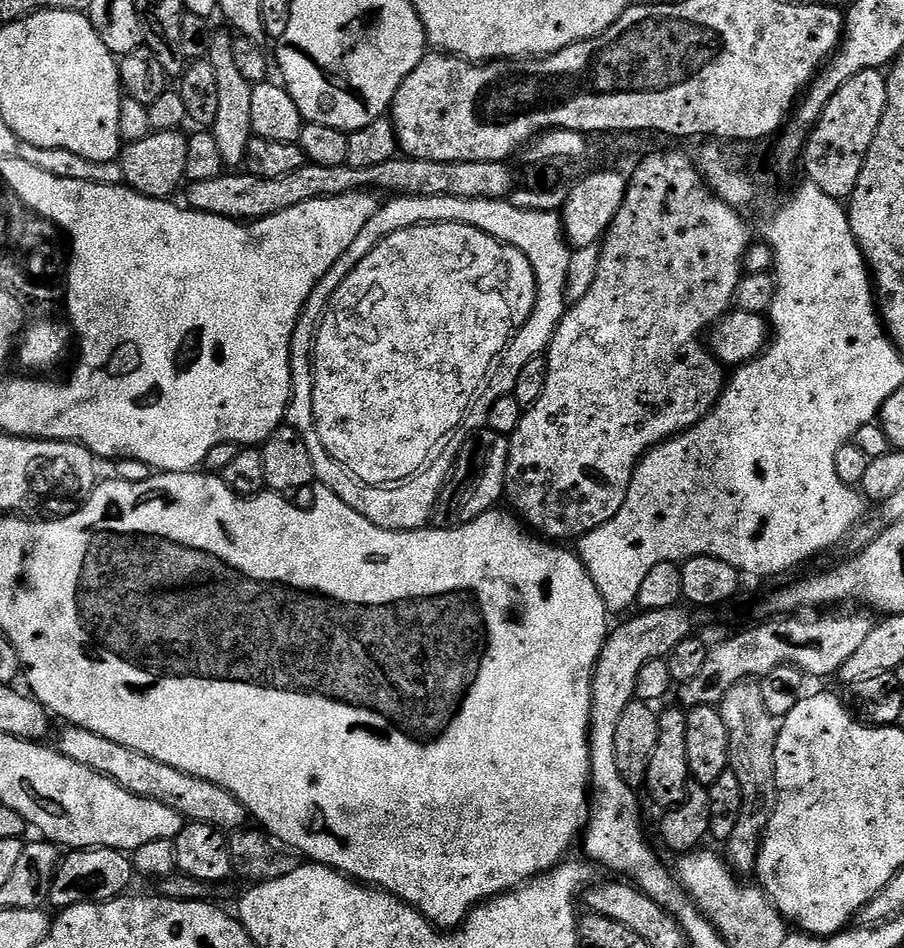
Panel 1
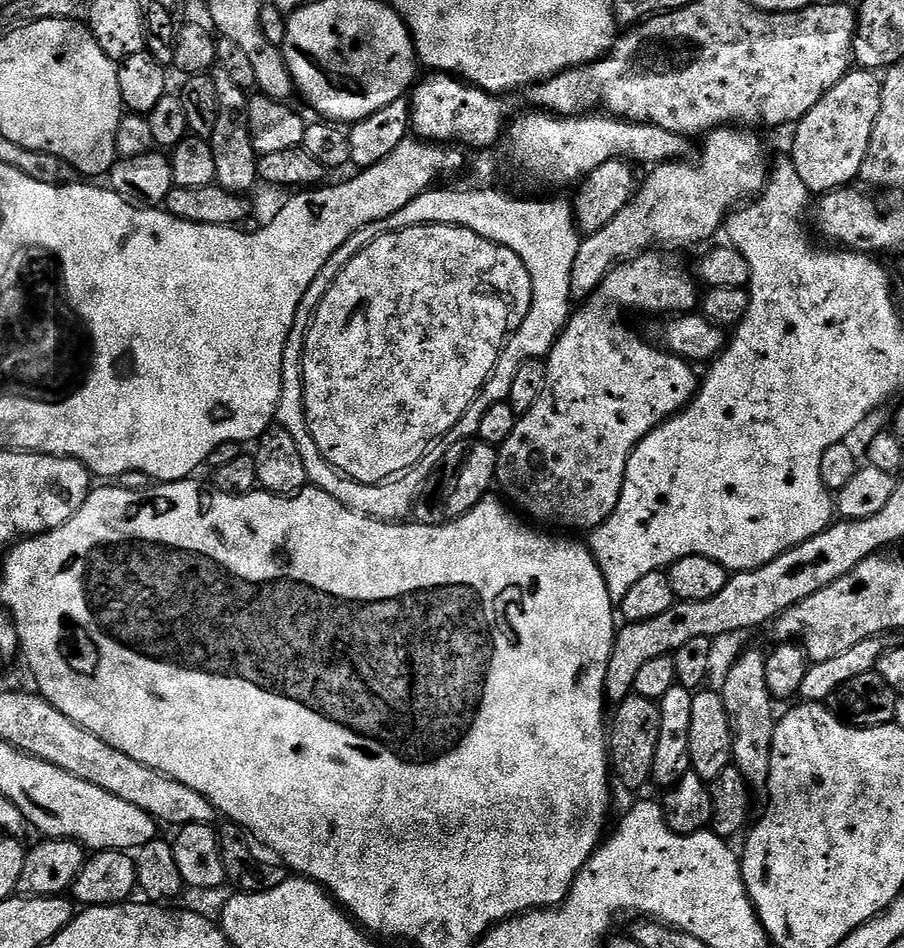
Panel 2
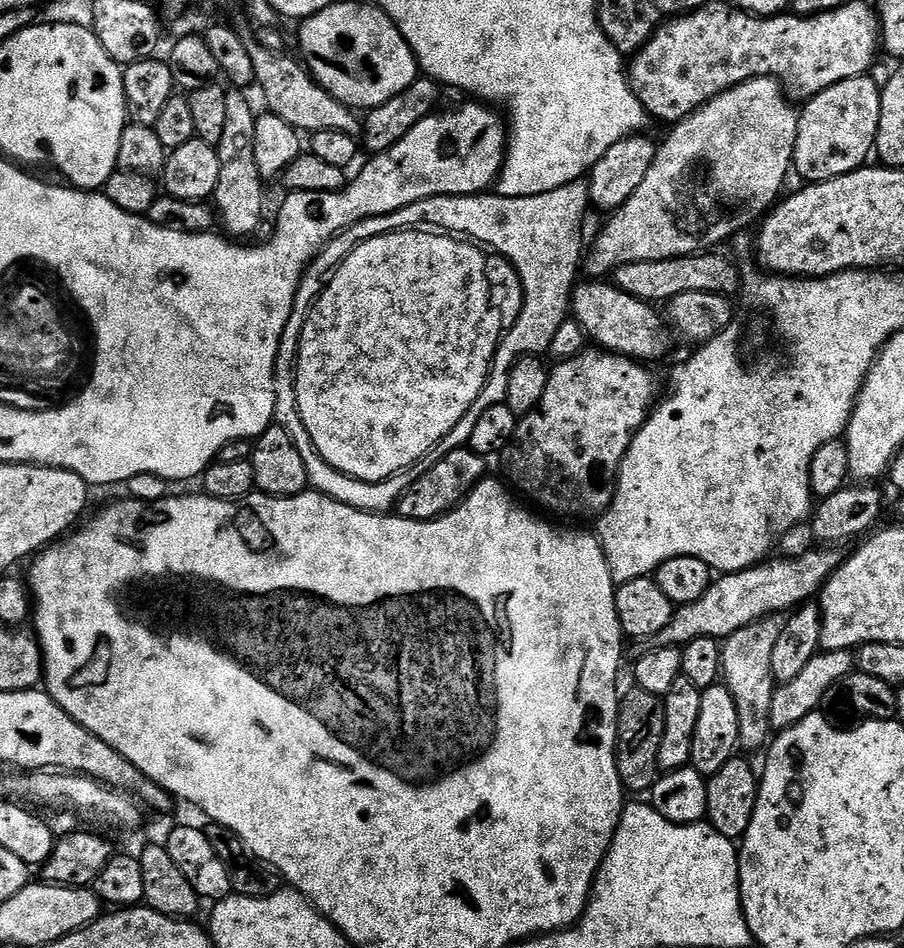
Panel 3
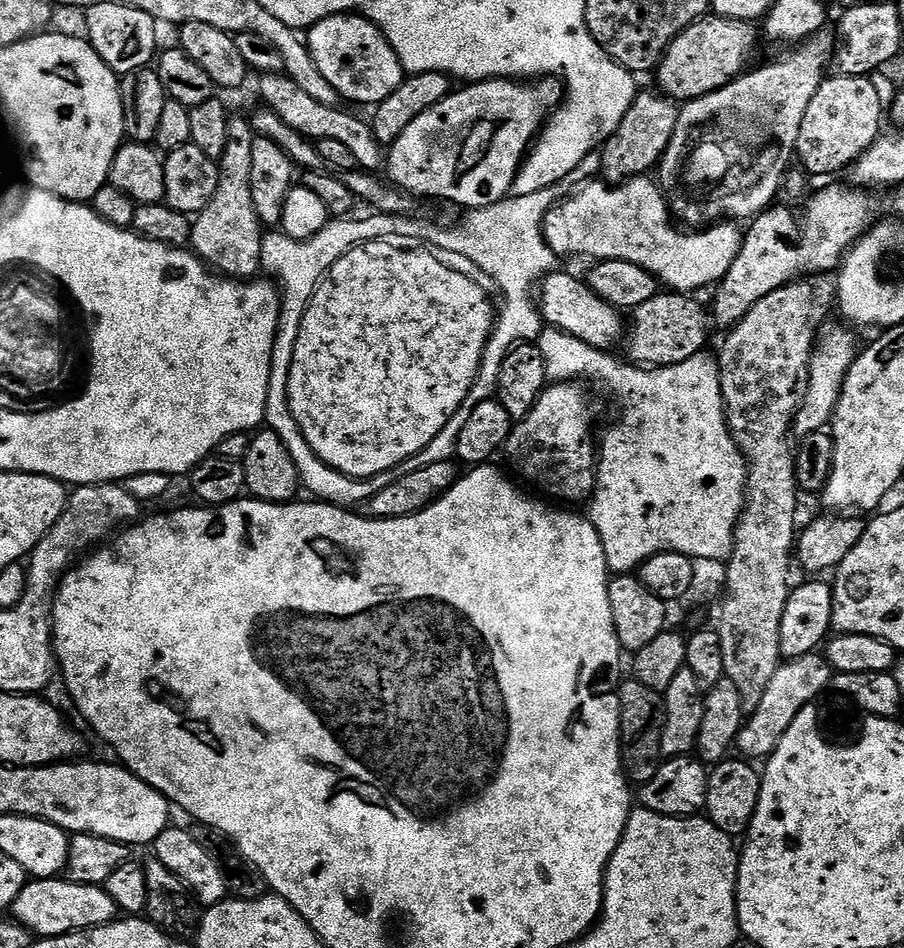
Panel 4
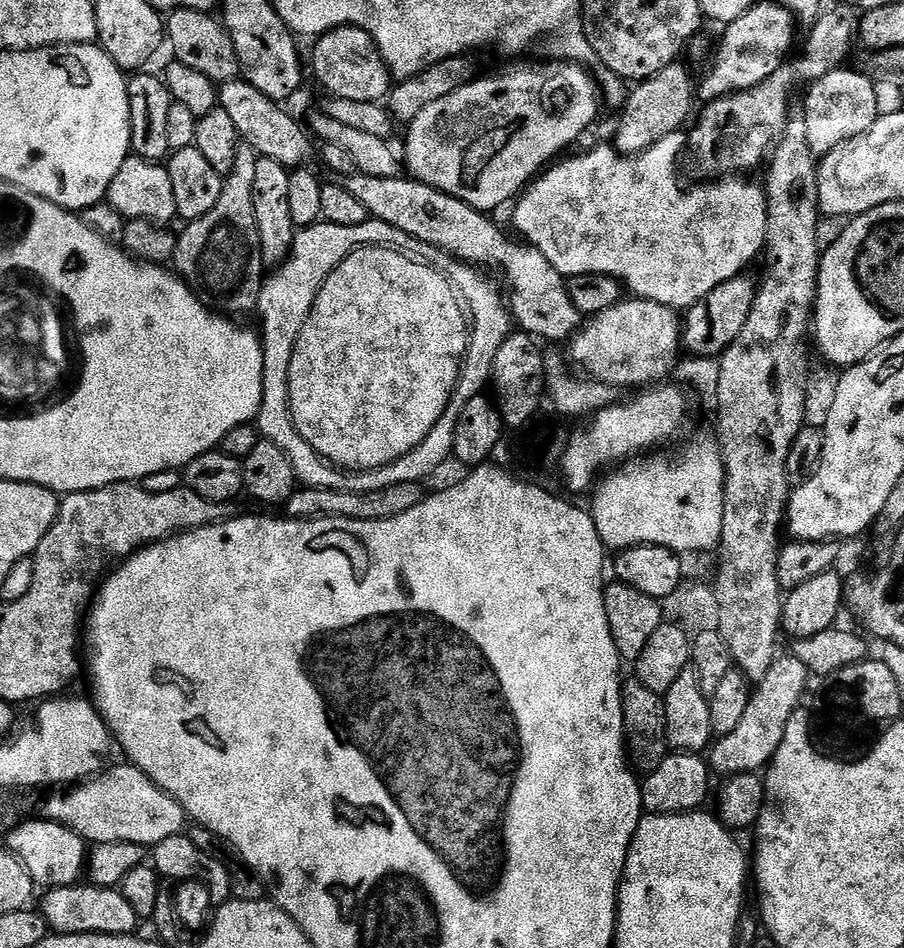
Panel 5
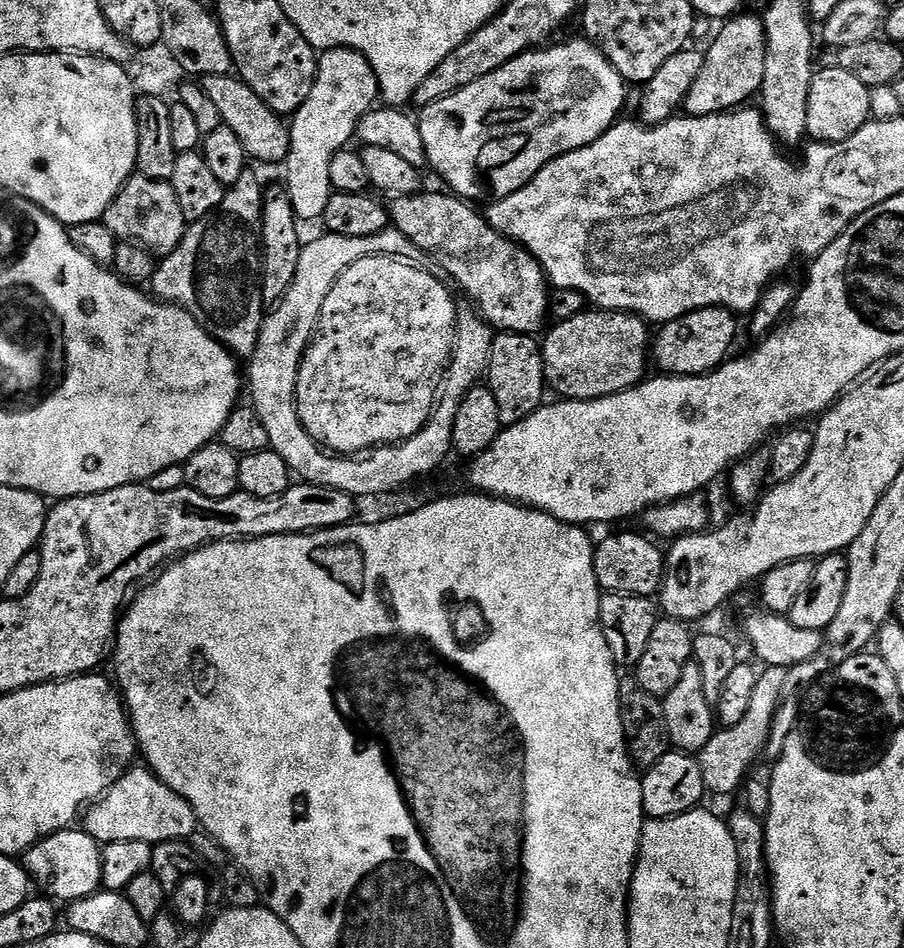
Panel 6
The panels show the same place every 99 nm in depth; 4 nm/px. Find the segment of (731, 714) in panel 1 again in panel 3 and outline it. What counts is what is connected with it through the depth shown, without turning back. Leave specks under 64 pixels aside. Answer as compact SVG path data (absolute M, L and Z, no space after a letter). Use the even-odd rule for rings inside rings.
M772 618L755 620L742 626L722 644L724 650L720 667L722 682L728 687L730 694L734 694L734 706L738 706L740 748L745 753L756 752L760 747L763 749L774 732L770 722L770 702L778 685L776 679L772 677L770 661L774 654L774 642L778 642L781 629L781 625L775 624L776 622Z

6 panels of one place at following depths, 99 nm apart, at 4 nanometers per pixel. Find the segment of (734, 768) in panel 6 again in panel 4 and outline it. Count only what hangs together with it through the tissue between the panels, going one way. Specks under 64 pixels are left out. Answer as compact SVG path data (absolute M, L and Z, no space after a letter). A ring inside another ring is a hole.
M820 654L784 660L780 669L774 674L774 678L770 678L770 686L766 686L766 694L762 694L762 702L758 702L758 706L740 727L735 751L752 762L760 759L763 761L771 756L782 734L786 734L790 722L794 722L794 718L802 714L807 704L815 704L819 700L820 695L828 689L828 683L832 681L833 675L827 659Z

